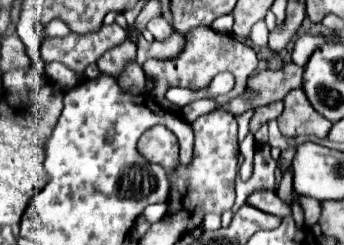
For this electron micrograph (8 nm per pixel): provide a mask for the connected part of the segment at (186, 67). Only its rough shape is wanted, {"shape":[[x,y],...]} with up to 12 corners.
{"shape":[[211,27],[191,30],[170,60],[146,60],[152,96],[164,100],[170,86],[208,88],[230,72],[242,94],[256,68],[256,52]]}

